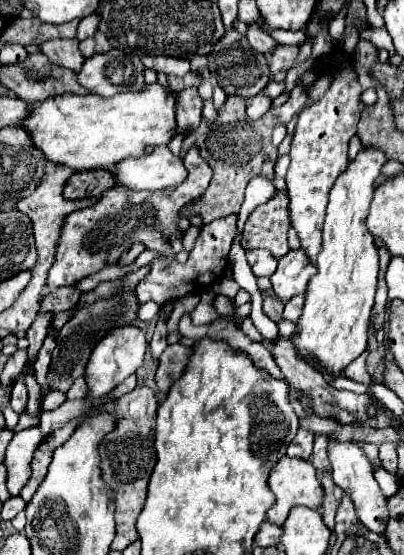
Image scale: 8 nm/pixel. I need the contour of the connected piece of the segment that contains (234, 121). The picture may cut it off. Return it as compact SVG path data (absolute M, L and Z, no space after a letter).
M228 97L226 105L218 111L218 119L212 125L202 121L198 131L184 137L182 157L190 149L190 145L196 143L200 147L202 157L210 163L214 177L212 177L208 191L196 203L190 203L182 209L182 213L180 213L182 217L200 215L204 223L210 223L210 221L226 217L230 213L238 213L242 207L242 201L244 201L244 189L246 189L248 181L256 175L266 175L266 177L274 175L276 147L270 143L270 137L272 137L272 129L278 125L278 113L284 115L284 107L268 111L266 115L262 115L256 121L250 121L244 115L244 107L246 107L246 99Z

